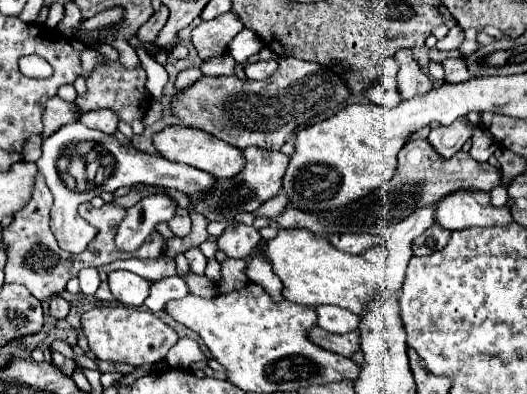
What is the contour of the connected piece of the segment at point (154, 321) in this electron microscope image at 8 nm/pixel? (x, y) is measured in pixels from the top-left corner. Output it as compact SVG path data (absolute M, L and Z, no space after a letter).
M99 305L83 313L81 327L87 335L89 349L95 353L97 359L111 361L111 363L127 363L127 365L153 365L163 361L167 351L177 343L177 333L165 325L159 317L151 311L141 311L133 307L111 307Z

